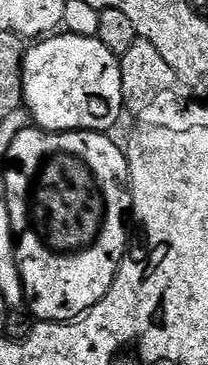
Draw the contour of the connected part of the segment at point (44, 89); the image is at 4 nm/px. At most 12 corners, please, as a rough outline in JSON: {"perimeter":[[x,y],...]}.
{"perimeter":[[98,37],[30,44],[23,105],[49,133],[123,116],[120,60]]}

